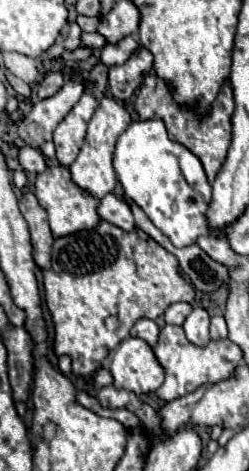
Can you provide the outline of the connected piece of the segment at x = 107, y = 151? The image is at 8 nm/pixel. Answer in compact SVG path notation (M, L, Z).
M104 97L100 107L94 111L90 123L88 123L88 133L86 133L86 141L76 157L76 161L68 167L70 175L74 179L74 185L82 187L84 191L90 191L90 195L94 195L96 199L108 195L114 191L116 187L116 171L112 167L112 157L114 157L114 145L118 135L132 123L128 111L118 105L114 99Z

